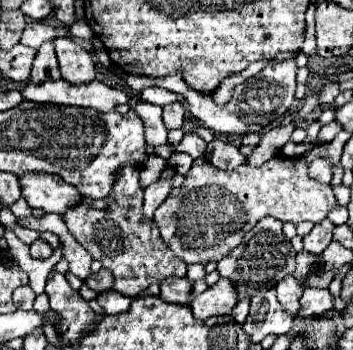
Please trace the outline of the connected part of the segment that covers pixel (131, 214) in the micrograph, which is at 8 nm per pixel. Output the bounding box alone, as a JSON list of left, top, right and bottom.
[62,165,188,297]

